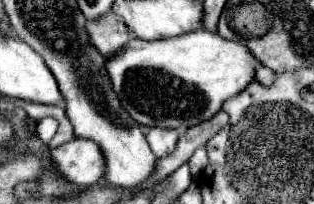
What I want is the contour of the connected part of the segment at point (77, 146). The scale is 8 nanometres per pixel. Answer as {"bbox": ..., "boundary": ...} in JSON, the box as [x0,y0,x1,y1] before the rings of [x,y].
{"bbox":[51,138,105,186],"boundary":[[[75,138],[51,150],[51,162],[69,184],[77,186],[95,184],[105,172],[105,160],[99,146],[83,138]]]}

